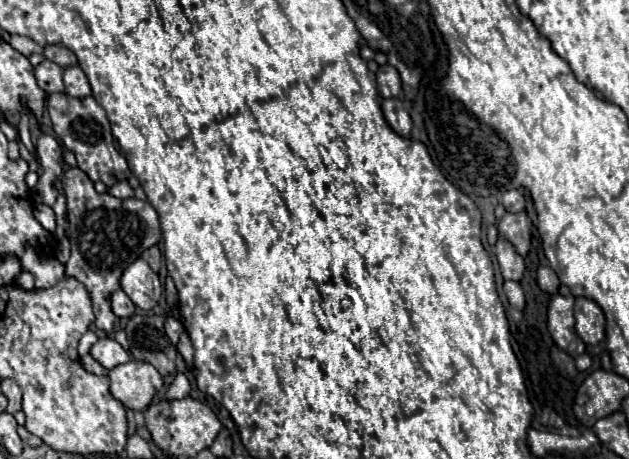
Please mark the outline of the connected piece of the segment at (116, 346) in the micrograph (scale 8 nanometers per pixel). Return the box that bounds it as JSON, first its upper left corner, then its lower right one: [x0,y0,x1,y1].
[90,337,130,369]

